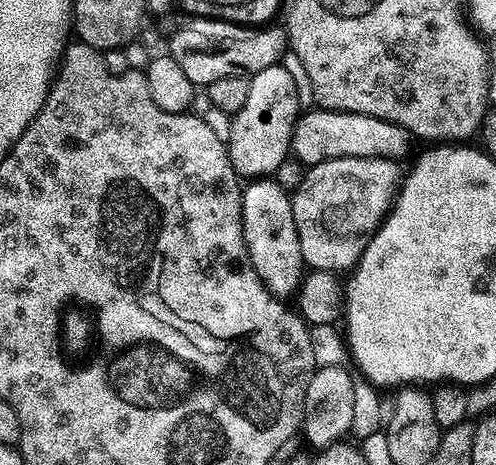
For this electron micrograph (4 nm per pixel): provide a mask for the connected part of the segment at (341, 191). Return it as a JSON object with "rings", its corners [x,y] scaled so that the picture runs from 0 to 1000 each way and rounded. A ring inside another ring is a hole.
{"rings":[[[673,340],[615,368],[607,396],[591,411],[589,449],[623,578],[679,589],[716,578],[750,505],[784,471],[810,402],[806,359],[800,346],[770,340]]]}

